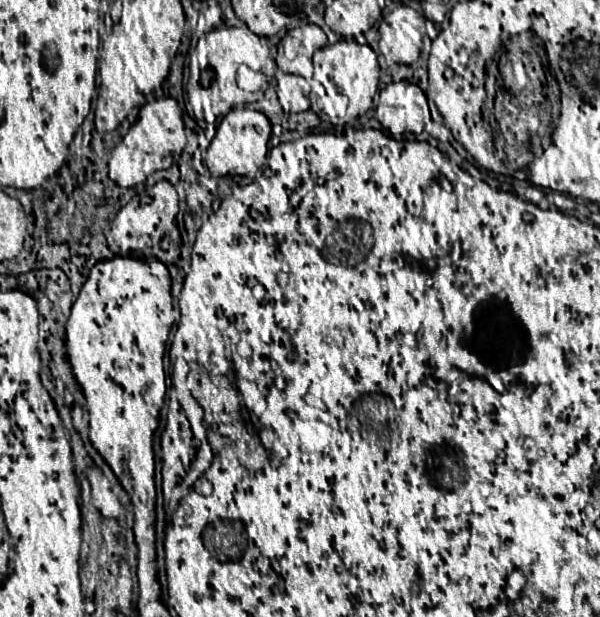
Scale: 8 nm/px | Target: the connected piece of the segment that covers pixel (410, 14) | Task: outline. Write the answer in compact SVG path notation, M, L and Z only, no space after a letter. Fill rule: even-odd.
M400 5L390 11L378 27L380 33L380 53L400 65L412 65L422 51L420 15L408 7Z

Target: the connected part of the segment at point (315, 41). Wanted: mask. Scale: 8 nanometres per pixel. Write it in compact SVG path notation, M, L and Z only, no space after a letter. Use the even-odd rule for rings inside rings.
M306 23L296 29L290 29L278 45L276 65L282 73L312 79L312 53L326 45L328 39L318 25Z

